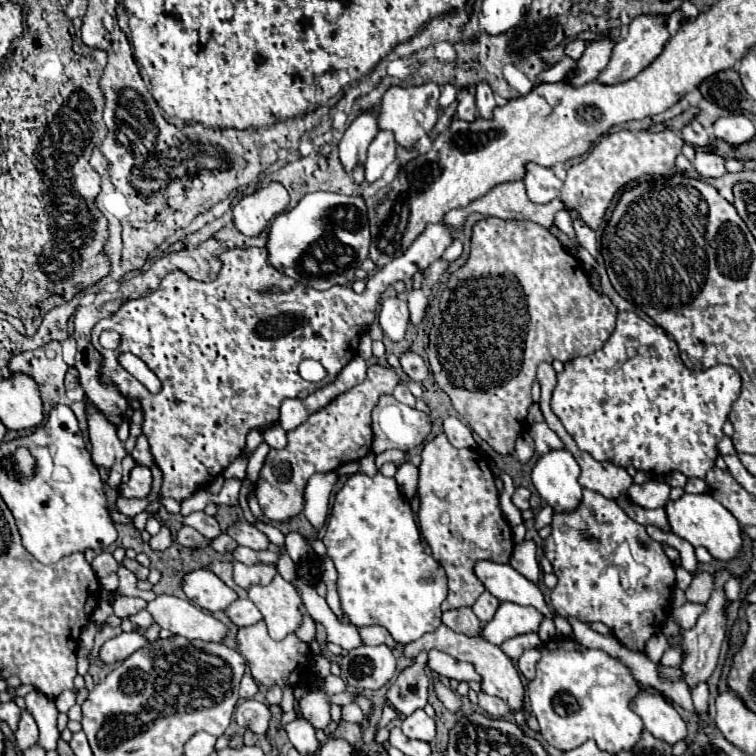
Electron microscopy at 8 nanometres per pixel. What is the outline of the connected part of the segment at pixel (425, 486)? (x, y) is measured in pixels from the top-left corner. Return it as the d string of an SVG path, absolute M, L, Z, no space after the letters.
M444 433L436 435L422 449L422 463L418 467L420 511L418 523L426 543L432 547L434 559L448 575L448 597L442 609L472 607L484 585L476 579L472 567L480 559L508 563L514 541L512 529L502 515L498 491L494 487L494 473L490 463L476 449L456 449Z

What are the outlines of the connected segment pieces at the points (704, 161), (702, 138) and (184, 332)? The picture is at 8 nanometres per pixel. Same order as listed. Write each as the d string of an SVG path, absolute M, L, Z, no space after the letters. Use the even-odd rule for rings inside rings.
M696 151L696 159L694 159L694 167L700 173L702 179L710 179L710 177L720 177L726 173L724 167L724 157L716 155L714 151Z
M692 121L686 127L682 127L682 137L684 137L686 143L690 143L694 147L704 147L704 145L710 143L708 133L704 131L704 127L698 121Z
M444 223L430 225L400 257L392 259L388 265L378 269L366 283L362 295L354 293L350 285L336 285L326 291L316 291L304 287L296 279L274 271L266 263L266 249L228 249L220 253L222 271L216 281L200 283L184 275L182 271L168 273L160 287L140 299L126 301L116 315L102 319L92 329L92 345L102 353L102 379L118 383L122 395L140 399L144 409L142 433L150 441L150 449L156 465L164 473L162 497L172 497L176 501L188 499L202 485L210 483L218 473L222 473L232 459L236 459L244 445L250 429L266 429L278 421L280 405L284 399L308 397L316 389L332 383L342 367L356 355L356 345L364 333L364 325L374 323L378 297L384 293L386 285L396 281L412 279L416 273L440 259L444 249L452 243L450 233ZM112 329L120 333L120 345L114 351L100 347L100 331ZM130 351L140 357L148 369L162 381L162 391L152 395L136 377L132 377L120 363L118 355ZM302 359L316 359L324 365L326 377L320 383L304 381L298 373Z

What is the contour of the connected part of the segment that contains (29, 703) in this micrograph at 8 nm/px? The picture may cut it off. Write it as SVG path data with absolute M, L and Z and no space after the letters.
M37 690L29 692L24 699L26 709L32 713L32 717L36 719L38 729L40 729L38 743L46 751L56 749L56 741L60 739L60 733L58 733L58 727L56 727L58 711L56 711L54 701Z

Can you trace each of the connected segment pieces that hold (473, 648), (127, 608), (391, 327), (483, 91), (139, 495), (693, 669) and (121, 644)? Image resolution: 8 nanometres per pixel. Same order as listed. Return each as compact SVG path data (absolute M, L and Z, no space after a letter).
M440 625L436 631L426 633L426 635L422 635L420 639L416 639L416 641L404 645L404 647L402 647L402 653L412 659L412 657L416 657L420 651L430 651L430 649L438 649L438 651L444 651L444 653L452 655L452 657L458 659L458 661L472 663L474 669L476 669L476 673L480 675L480 687L482 687L482 691L486 691L488 695L496 695L496 697L508 701L508 705L512 707L512 711L516 711L516 709L522 705L524 685L522 685L522 681L520 681L520 675L518 675L516 667L512 665L512 661L508 659L508 655L506 655L498 645L494 645L494 643L490 643L490 641L486 641L486 639L482 637L482 631L478 631L476 635L468 637L468 635L464 635L464 633L452 631L452 629L446 627L446 625Z
M122 595L122 597L118 597L118 599L114 601L114 615L118 615L118 617L128 617L128 615L138 613L138 611L144 609L144 607L146 607L146 601L144 601L144 599Z
M390 297L382 301L380 315L378 315L380 327L392 341L402 341L410 323L408 303L400 297Z
M480 81L476 85L476 105L480 109L480 115L484 119L490 119L490 113L496 107L496 101L494 101L494 95L492 95L492 87L486 81Z
M136 465L130 471L128 483L120 487L120 495L126 499L144 499L152 491L152 473L144 465Z
M720 569L714 573L712 581L714 581L714 591L706 603L706 609L704 613L700 615L698 623L688 629L684 633L684 643L686 643L686 659L684 663L680 665L680 669L686 673L686 683L688 687L692 689L696 683L700 681L708 681L708 677L714 673L716 665L718 665L718 655L720 655L720 647L722 647L722 641L726 639L726 617L728 617L728 611L726 611L726 605L728 605L728 599L726 599L726 593L724 593L724 583L732 577L732 573L728 569Z
M130 631L130 633L120 633L118 637L114 639L108 639L100 653L98 653L98 661L106 663L106 665L114 665L126 657L130 657L134 651L138 651L140 647L148 645L148 641L144 639L142 633L136 633L136 631Z

